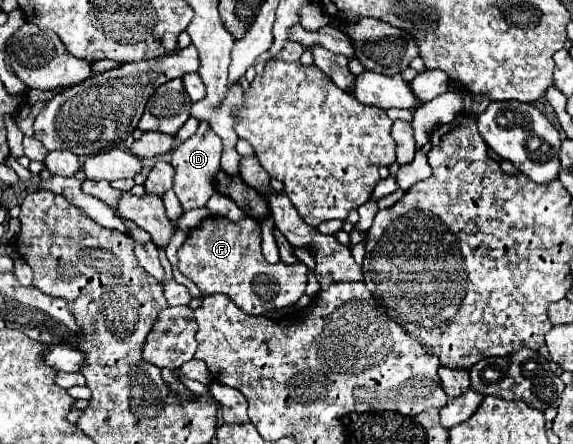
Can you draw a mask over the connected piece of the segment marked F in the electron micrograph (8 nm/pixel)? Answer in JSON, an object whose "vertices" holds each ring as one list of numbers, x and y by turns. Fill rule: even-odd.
{"vertices":[[220,216,206,218,194,228,178,250,178,268,206,294,226,294,246,314,260,316,276,308,294,306,306,290,308,268,300,264,268,264,260,248,260,224,252,218,230,222]]}

